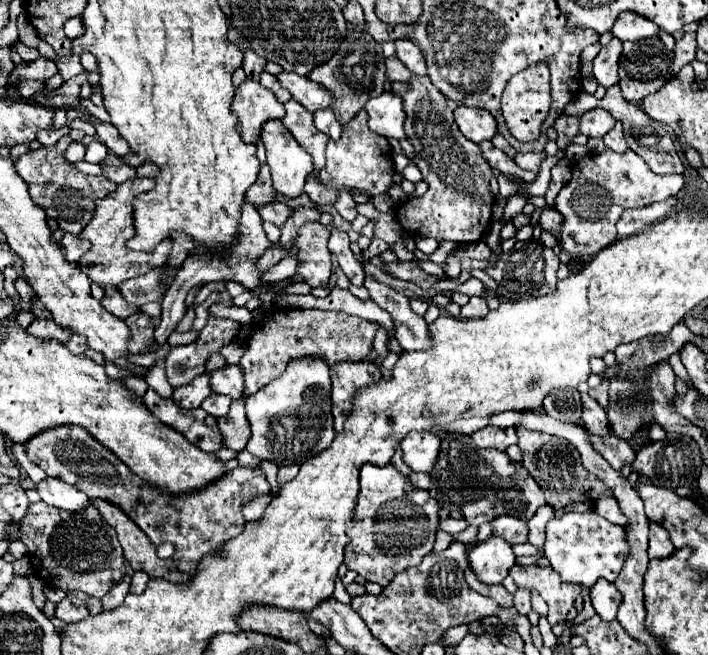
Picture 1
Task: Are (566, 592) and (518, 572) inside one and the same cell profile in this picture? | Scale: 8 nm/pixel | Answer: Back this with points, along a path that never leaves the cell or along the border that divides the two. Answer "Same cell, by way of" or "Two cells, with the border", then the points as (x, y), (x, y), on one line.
Same cell, by way of (548, 589)

